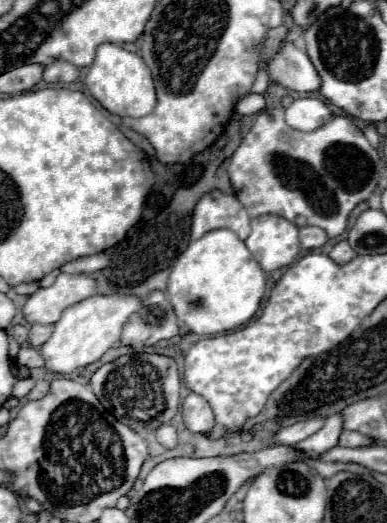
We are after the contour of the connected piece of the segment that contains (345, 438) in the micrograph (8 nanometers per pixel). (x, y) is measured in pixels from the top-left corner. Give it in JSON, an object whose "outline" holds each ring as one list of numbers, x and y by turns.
{"outline":[[341,432,337,446,347,446,347,448,359,448,359,446,369,446,371,438,359,434,359,432]]}

